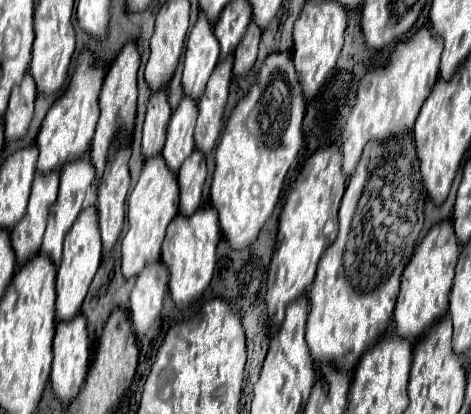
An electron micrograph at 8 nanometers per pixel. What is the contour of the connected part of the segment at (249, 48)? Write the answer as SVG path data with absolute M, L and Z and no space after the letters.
M251 20L249 30L245 32L245 38L241 38L235 50L235 66L233 66L235 76L247 76L247 72L253 68L255 58L257 58L259 36L261 36L261 28Z

